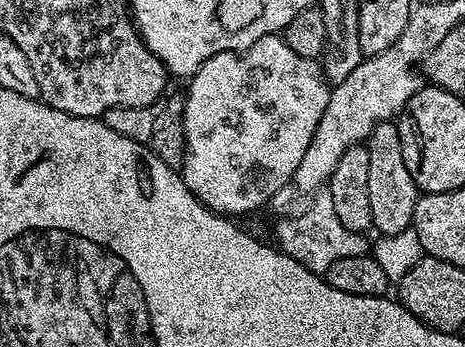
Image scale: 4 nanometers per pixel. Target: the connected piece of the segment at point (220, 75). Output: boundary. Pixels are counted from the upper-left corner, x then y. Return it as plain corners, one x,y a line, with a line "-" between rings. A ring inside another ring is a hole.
270,33
261,39
257,39
257,43
253,43
249,48
244,49
242,53
218,53
213,55
195,72
188,85
191,86
188,87
187,93
185,92
183,102
185,159
183,160
181,176
189,187
189,191
193,191
193,195
202,205
206,205
207,208
212,209
215,213
224,215
251,213
254,209
261,208
262,205
266,206
270,202
272,195
294,178
297,167
317,131
317,123
321,123
321,115
325,115
325,107
329,103
331,89
327,78
323,76
320,62
309,57
297,55
297,51
293,51
293,47
289,47
289,43
285,43
280,34

